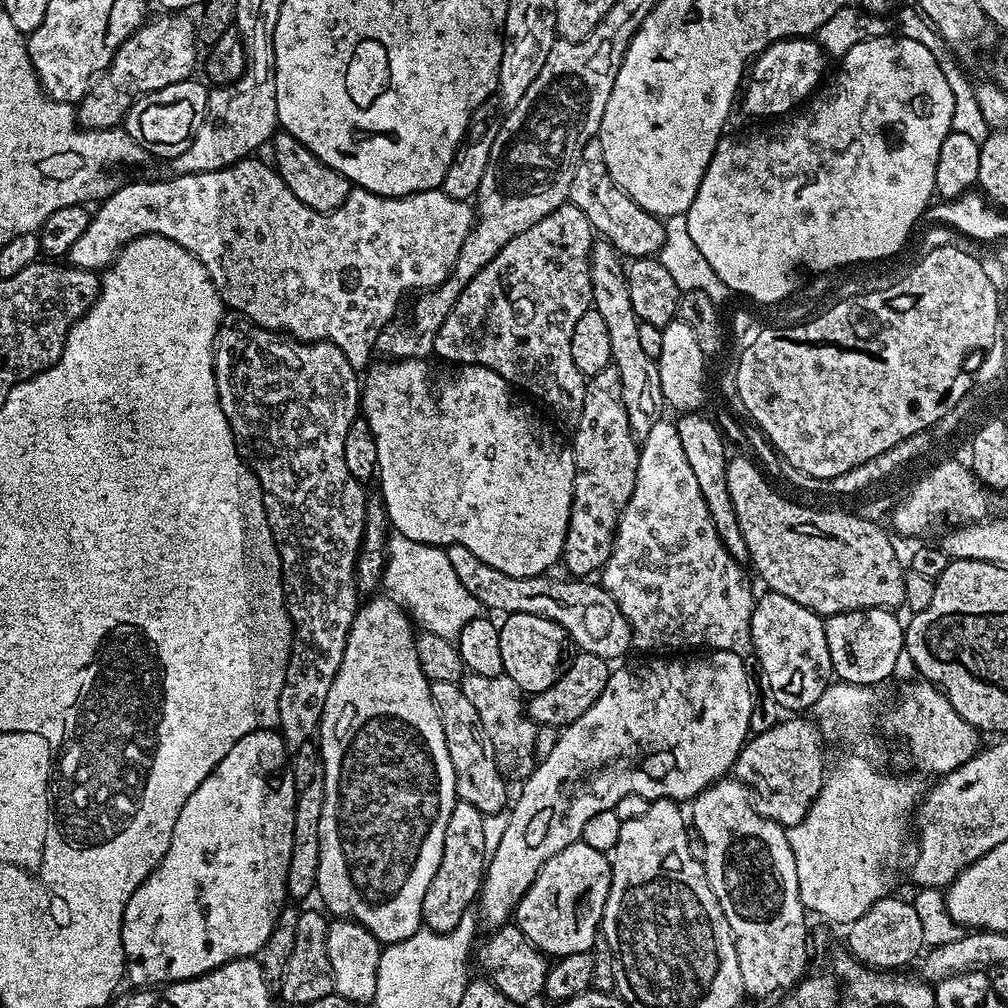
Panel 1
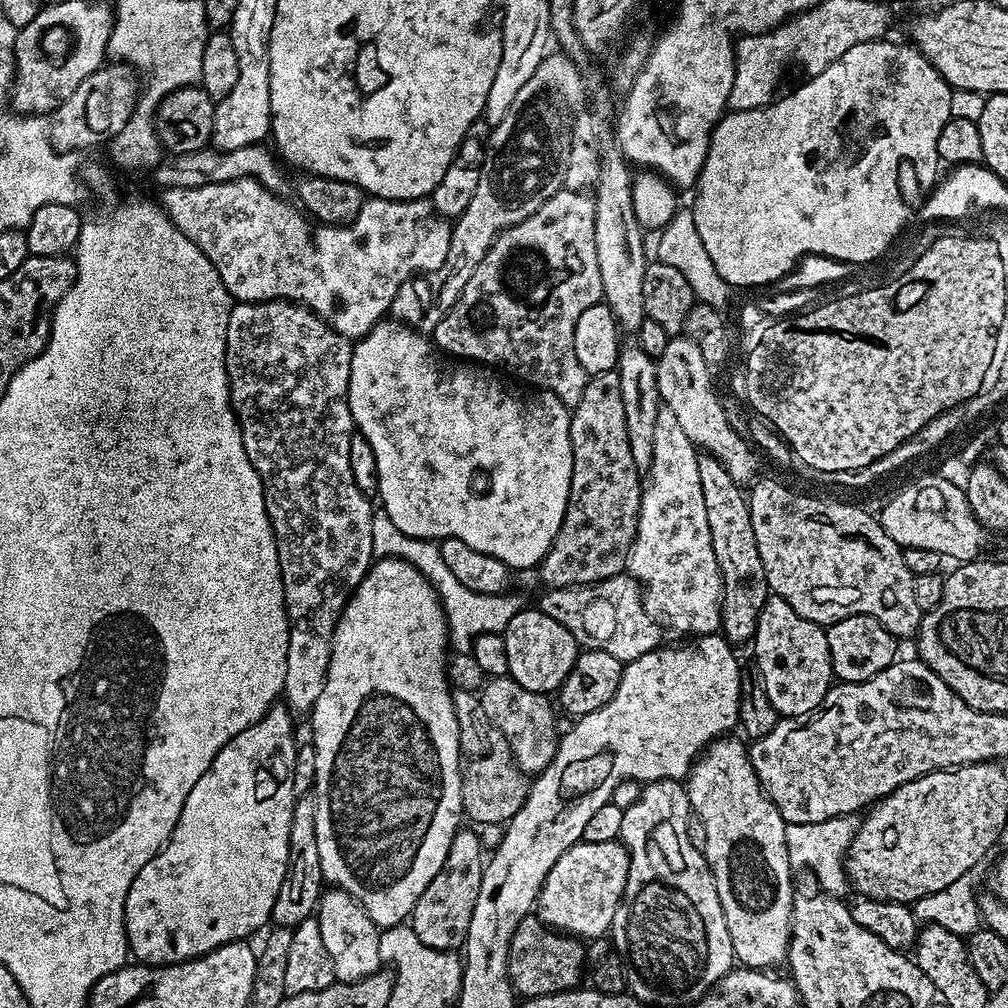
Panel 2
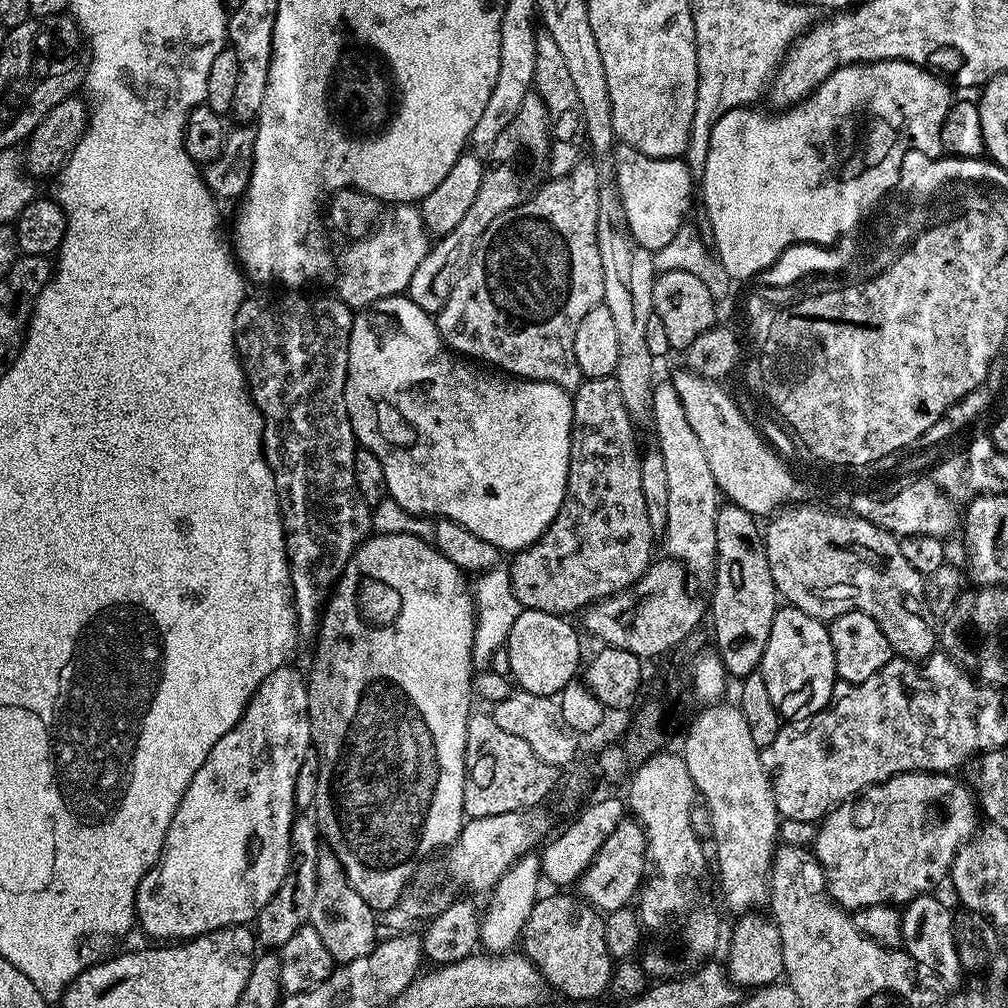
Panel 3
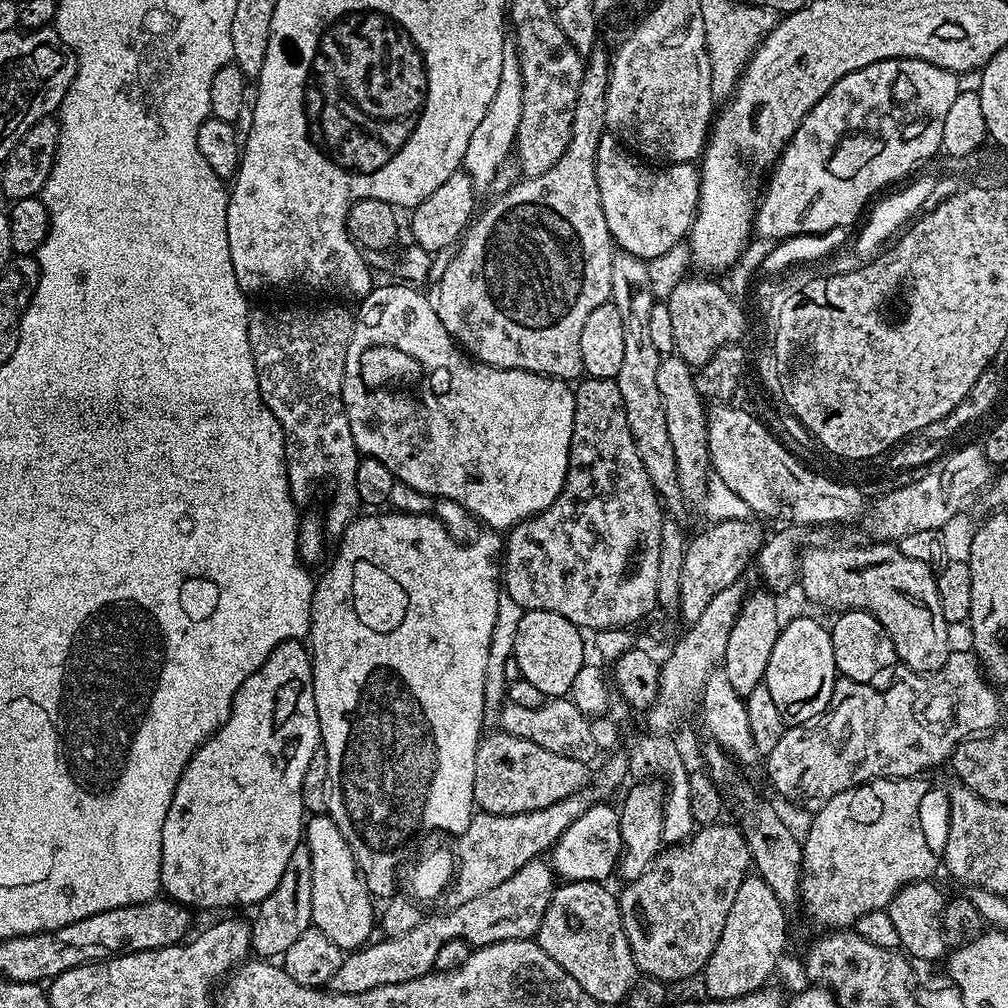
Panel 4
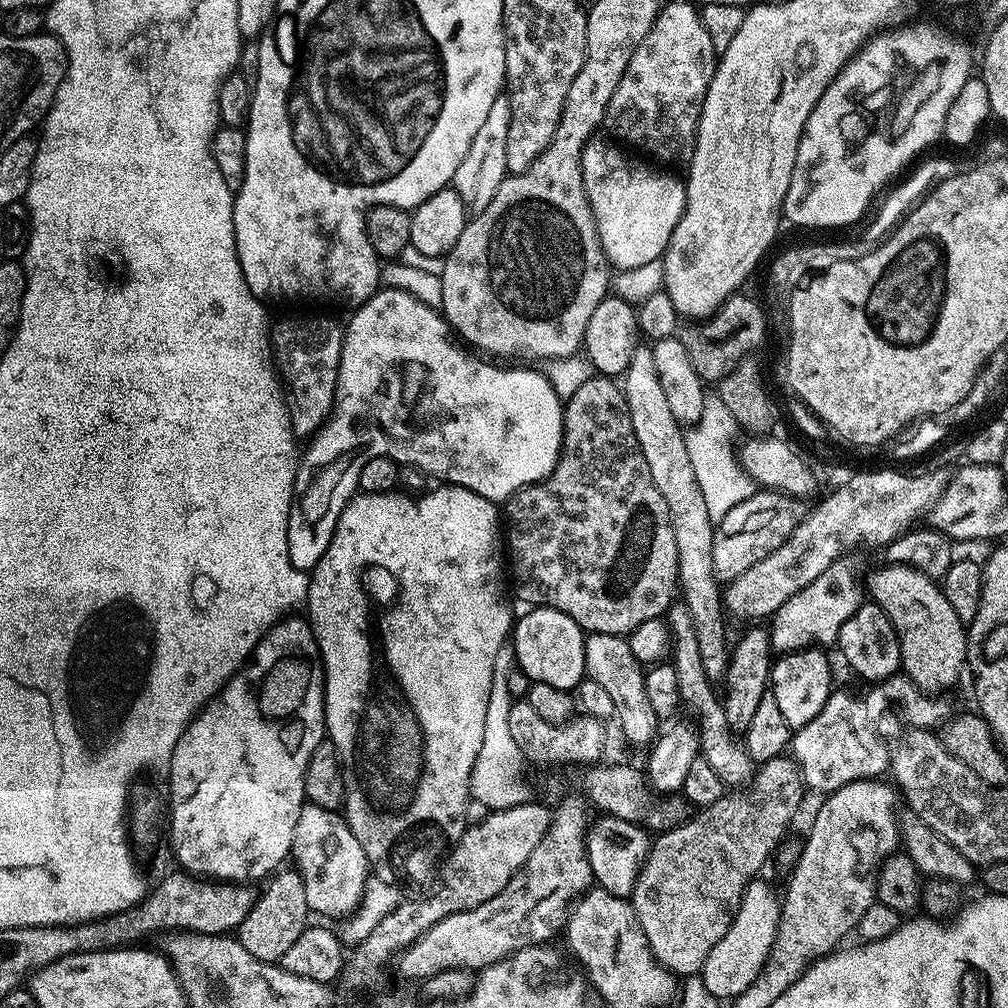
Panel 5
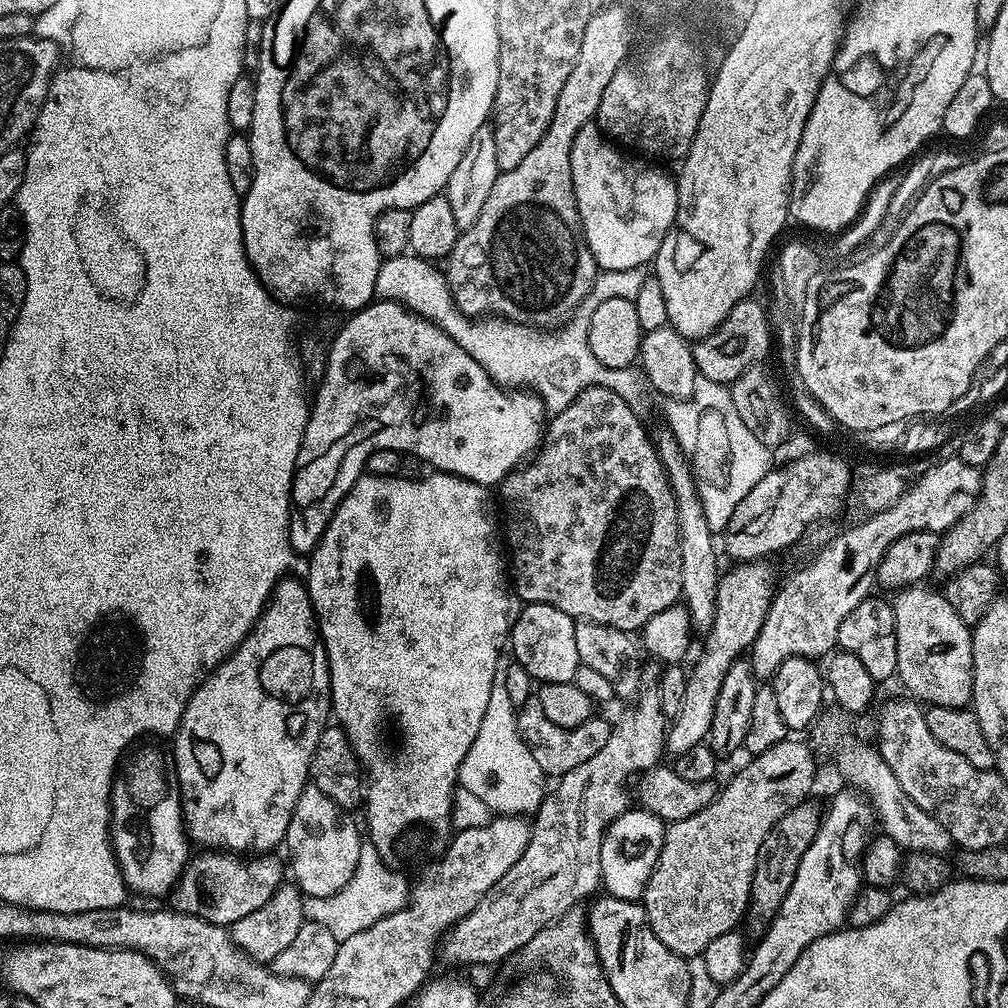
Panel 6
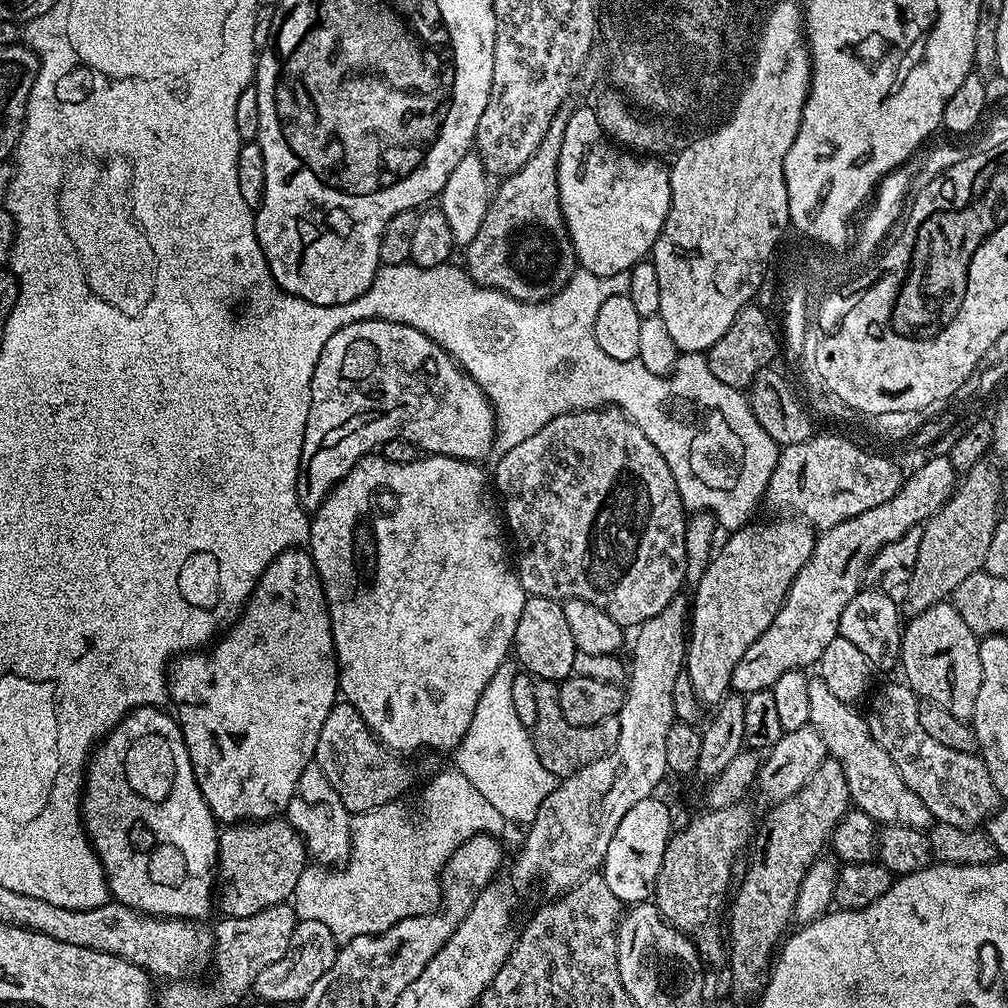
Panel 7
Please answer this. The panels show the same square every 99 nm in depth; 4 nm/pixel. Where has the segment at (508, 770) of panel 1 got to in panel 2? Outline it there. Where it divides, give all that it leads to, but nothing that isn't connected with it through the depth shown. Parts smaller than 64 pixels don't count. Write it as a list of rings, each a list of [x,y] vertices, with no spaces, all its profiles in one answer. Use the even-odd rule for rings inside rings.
[[[501,674],[487,681],[478,693],[480,708],[502,730],[506,742],[512,751],[512,757],[525,774],[539,774],[543,768],[550,766],[550,762],[556,753],[558,743],[558,731],[556,732],[556,712],[547,695],[543,692],[526,690],[518,686],[512,677]]]

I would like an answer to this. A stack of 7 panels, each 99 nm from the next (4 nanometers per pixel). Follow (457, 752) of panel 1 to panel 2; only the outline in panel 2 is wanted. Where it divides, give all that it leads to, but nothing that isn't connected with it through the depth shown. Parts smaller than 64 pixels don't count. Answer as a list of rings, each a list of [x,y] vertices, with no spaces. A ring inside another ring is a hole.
[[[457,691],[452,697],[452,705],[460,731],[460,797],[463,815],[467,819],[469,816],[473,825],[503,825],[514,814],[518,814],[518,810],[522,810],[522,802],[526,802],[528,797],[529,777],[516,765],[502,730],[498,730],[498,726],[494,726],[494,722],[490,722],[490,718],[486,718],[481,710],[477,693]]]

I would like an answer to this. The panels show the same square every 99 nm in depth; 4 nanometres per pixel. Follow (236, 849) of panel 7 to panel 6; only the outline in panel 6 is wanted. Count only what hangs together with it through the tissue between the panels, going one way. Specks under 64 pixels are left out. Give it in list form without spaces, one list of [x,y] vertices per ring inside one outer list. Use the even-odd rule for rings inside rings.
[[[204,850],[199,854],[201,856],[193,855],[189,859],[184,872],[180,875],[180,881],[172,889],[171,907],[177,912],[188,912],[211,924],[230,926],[234,922],[238,922],[238,918],[246,918],[246,914],[254,914],[254,910],[258,910],[258,906],[266,906],[266,902],[270,902],[270,898],[274,898],[274,894],[286,880],[285,865],[283,868],[272,854],[252,854],[247,858],[227,850]]]

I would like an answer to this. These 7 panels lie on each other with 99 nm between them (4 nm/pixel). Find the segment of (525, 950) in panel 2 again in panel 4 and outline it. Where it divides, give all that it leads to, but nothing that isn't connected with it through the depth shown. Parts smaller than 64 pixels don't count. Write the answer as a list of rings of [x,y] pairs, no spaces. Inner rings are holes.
[[[595,880],[561,883],[552,894],[552,901],[548,903],[534,939],[542,946],[542,950],[546,950],[546,954],[550,954],[550,958],[554,958],[554,962],[558,962],[558,966],[562,966],[562,970],[566,970],[566,974],[570,974],[570,978],[574,978],[574,982],[578,982],[578,986],[582,986],[582,990],[586,990],[586,994],[590,994],[590,998],[605,1006],[612,1006],[619,1000],[624,1002],[629,999],[630,991],[638,983],[638,969],[630,950],[628,932],[622,926],[619,899],[615,895],[611,896],[604,887],[603,883]]]

